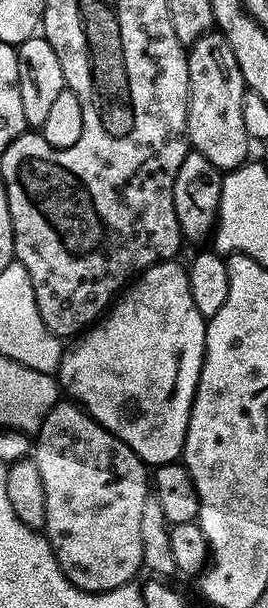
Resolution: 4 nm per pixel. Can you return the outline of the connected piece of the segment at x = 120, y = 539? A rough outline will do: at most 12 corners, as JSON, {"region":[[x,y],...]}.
{"region":[[77,403],[32,444],[75,586],[143,567],[148,468]]}

